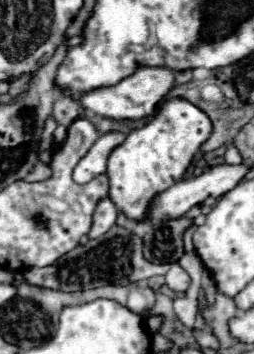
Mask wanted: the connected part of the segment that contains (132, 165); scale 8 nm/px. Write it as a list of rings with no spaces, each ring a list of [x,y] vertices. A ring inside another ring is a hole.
[[[168,99],[146,125],[134,129],[122,145],[118,145],[108,159],[110,201],[136,223],[152,221],[152,199],[178,183],[192,163],[194,153],[210,137],[212,123],[206,113],[186,99]]]

